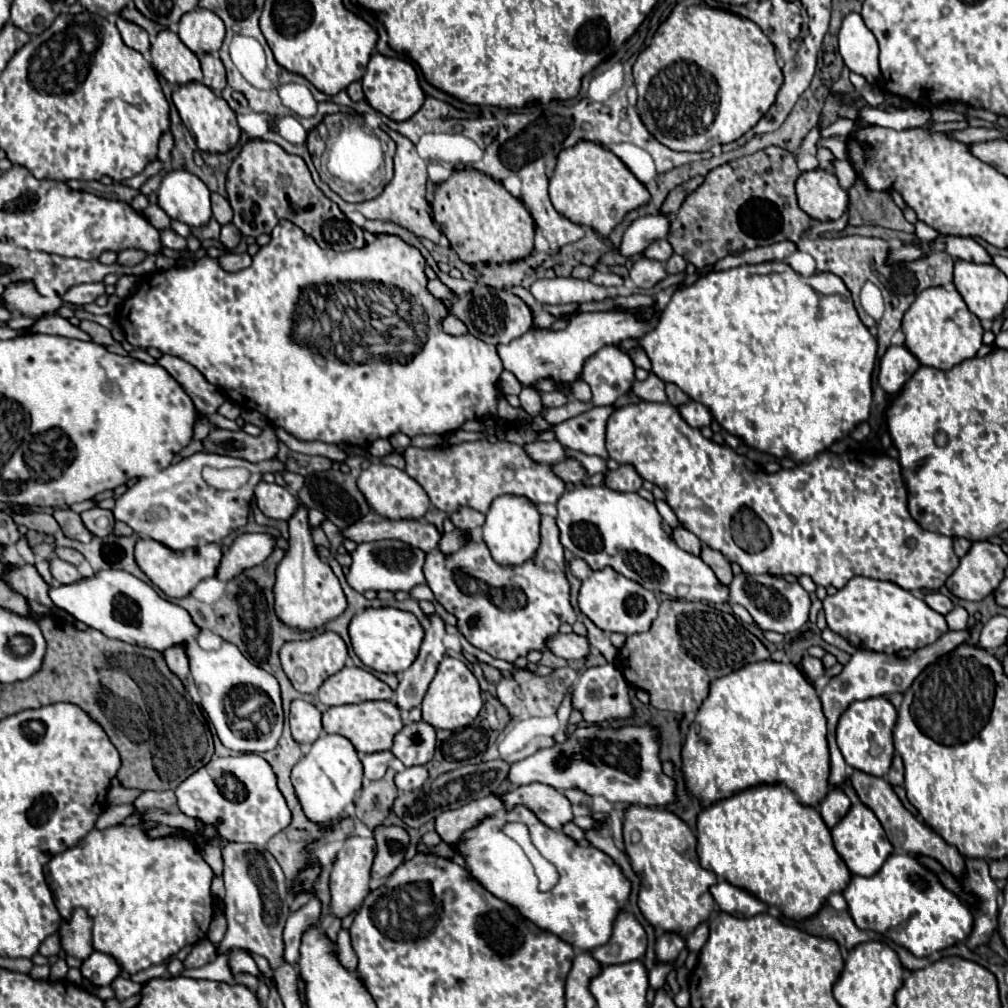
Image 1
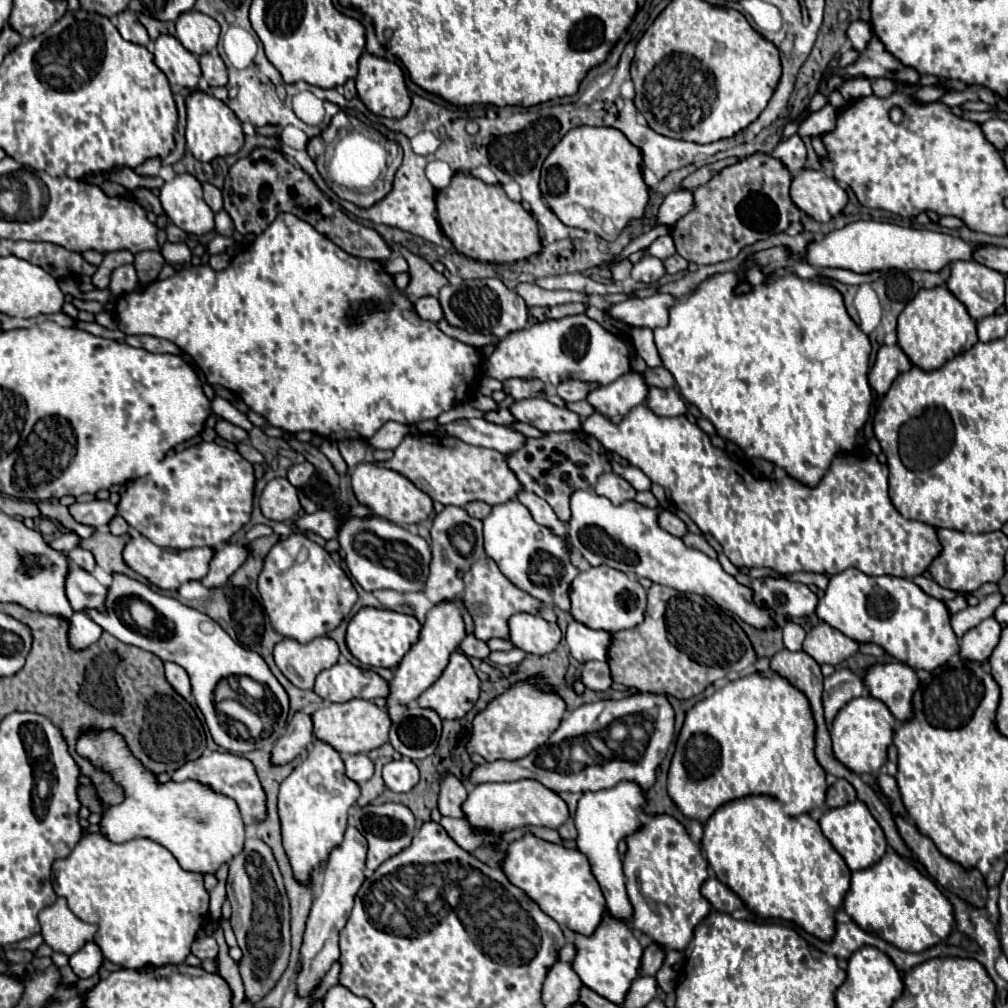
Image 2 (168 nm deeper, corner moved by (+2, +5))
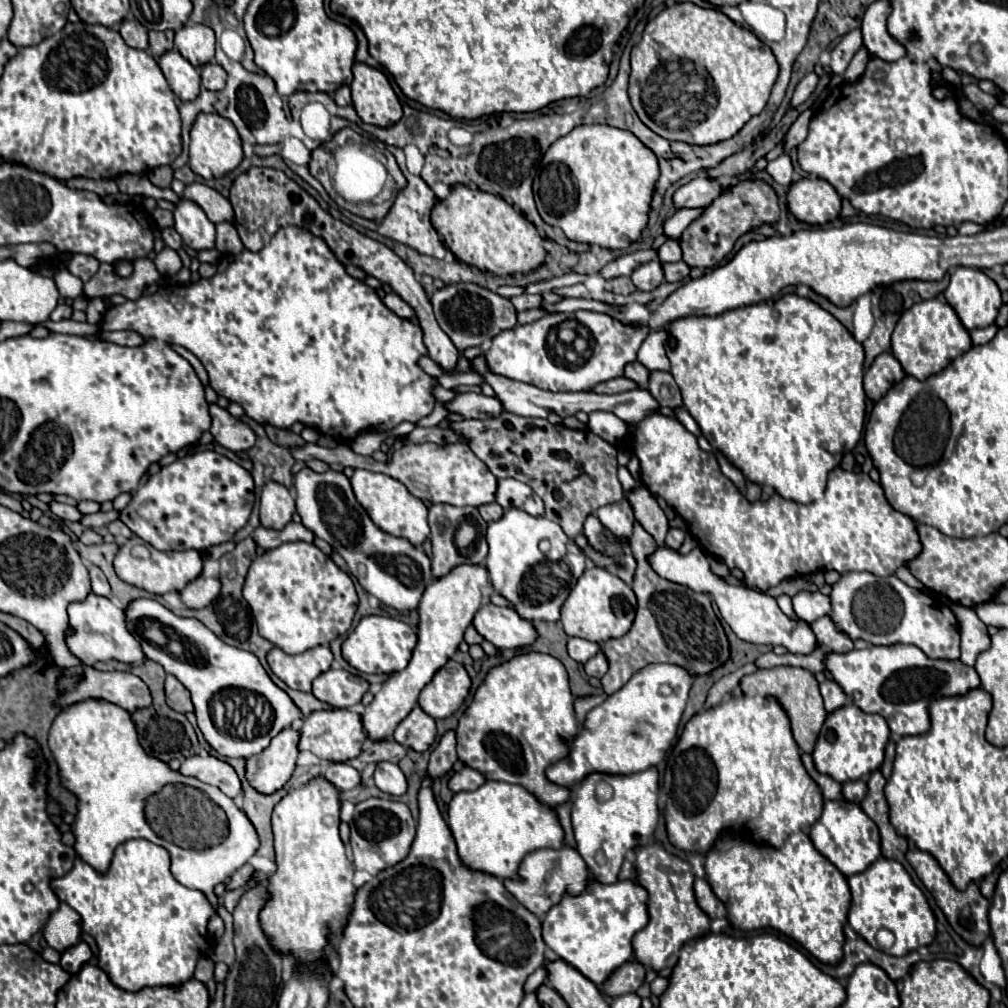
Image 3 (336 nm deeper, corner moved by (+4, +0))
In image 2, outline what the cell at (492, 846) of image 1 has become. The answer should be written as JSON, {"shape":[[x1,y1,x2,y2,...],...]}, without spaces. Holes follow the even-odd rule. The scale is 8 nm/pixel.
{"shape":[[527,833,523,839,509,845,501,867,509,881,521,887,559,925,565,925,581,935,591,935,601,923,605,913,605,897,591,873,587,857,577,849,565,849]]}

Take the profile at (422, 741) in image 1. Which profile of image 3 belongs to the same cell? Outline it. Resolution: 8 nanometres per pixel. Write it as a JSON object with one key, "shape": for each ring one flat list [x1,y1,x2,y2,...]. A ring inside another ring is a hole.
{"shape":[[415,706,409,716,397,726,393,738,397,744,411,748,415,752,425,752,435,742,435,720,425,714,419,706]]}

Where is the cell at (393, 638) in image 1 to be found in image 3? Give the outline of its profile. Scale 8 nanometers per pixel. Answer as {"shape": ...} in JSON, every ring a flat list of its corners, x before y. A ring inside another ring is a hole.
{"shape":[[365,616,343,642,343,658,365,674,391,674,403,670,417,644,417,634,401,620,387,616]]}

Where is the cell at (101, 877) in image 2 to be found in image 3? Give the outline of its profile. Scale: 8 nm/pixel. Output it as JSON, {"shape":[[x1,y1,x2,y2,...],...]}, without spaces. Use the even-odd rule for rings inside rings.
{"shape":[[139,838,139,840,127,840,127,842,123,842,121,846,117,846,117,850,115,850,115,854,113,854,113,860,111,860,111,864,109,864,109,870,107,870,107,872,95,870,95,868,93,868,91,864,87,864,81,856,77,856,75,862,73,862,73,868,71,868,65,876,51,880,51,888,53,888,53,892,57,894,57,898,59,898,61,902,69,904,69,906,81,916,81,920,83,920,83,932,89,934,89,936,93,936,93,940,95,940,95,944,97,944,97,948,99,948,99,968,101,968,103,972,107,972,109,978,111,978,119,988,125,988,125,990,131,990,131,992,139,992,139,990,143,990,143,988,153,988,153,986,157,986,157,984,181,984,181,980,193,978,193,970,195,970,197,960,199,960,201,956,205,956,205,954,209,952,209,948,211,948,211,944,207,944,207,920,215,914,215,910,211,908,207,896,205,896,201,890,193,890,193,888,187,888,187,886,179,884,179,882,175,880,175,876,171,874,171,856,169,856,169,852,167,852,163,846,157,846,157,844,149,842,149,840,143,840,143,838]]}

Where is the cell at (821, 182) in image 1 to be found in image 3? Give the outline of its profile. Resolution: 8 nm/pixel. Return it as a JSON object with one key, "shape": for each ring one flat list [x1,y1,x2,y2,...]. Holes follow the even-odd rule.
{"shape":[[801,178,789,186,789,212,807,224,829,224,841,212,841,196,823,178]]}

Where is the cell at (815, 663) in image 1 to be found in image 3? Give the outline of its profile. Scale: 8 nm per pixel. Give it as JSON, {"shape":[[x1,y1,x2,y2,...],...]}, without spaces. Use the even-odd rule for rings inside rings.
{"shape":[[775,666,769,670,757,670,755,674,749,674,741,680,739,684,743,694,773,694,777,696,777,700,781,702,781,706,787,710,789,718,791,718,791,730,793,730,793,738,799,744,799,748,805,754,811,754,819,736,819,730,827,718,821,694,819,694,819,682,815,680,815,676,805,670,805,668,795,668,795,666]]}

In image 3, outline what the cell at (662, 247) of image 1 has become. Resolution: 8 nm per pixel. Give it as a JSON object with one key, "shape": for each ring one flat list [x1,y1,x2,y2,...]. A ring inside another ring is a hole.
{"shape":[[667,240,659,250,659,262,665,264,665,262,679,262,681,260,681,248,679,248,679,242,677,240]]}

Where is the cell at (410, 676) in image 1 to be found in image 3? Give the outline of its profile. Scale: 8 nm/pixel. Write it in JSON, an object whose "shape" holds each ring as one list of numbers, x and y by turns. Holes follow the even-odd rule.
{"shape":[[433,504,429,508,429,528,431,528,431,544,433,544,433,556,431,556,431,562,433,562,433,578,439,580,443,576,447,576,451,570,455,570,457,566,461,564,483,564,485,562,485,556,487,556,487,542,485,542,485,520,481,520,477,508,453,508,451,504],[463,522,469,522,475,532,477,532,477,538,473,542,473,548,471,550,465,550,461,552,455,544,455,532,459,530,459,526]]}

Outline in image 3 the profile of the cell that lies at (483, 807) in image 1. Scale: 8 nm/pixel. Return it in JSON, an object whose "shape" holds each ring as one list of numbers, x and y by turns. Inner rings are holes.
{"shape":[[447,732,441,740,439,746,431,752,429,760,429,778,435,780,439,776,447,776,457,762,457,752,455,752,455,732]]}

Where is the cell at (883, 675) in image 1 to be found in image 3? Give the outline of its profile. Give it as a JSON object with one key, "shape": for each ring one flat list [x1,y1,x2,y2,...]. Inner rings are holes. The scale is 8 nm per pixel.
{"shape":[[825,680,825,682,821,684,821,696,823,696,823,700,825,700,825,710,827,710,829,714,849,702,849,696,847,696,847,694,841,690,841,686,839,686,837,682,833,682,833,680]]}

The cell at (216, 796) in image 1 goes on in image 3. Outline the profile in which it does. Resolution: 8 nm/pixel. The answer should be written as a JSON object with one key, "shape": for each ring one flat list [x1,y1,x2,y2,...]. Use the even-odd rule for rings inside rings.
{"shape":[[215,756,185,758,179,772,183,776,193,776,193,778,205,782,205,784,217,786,229,798,235,798,237,794,243,794,241,780,237,776,237,772,233,770,233,766,227,764,225,760,215,758]]}

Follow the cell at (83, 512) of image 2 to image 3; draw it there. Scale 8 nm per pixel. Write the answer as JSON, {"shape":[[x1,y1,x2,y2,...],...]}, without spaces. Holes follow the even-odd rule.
{"shape":[[51,502,49,508,51,508,51,512,53,512,55,516,59,516,61,520,81,522,81,518,83,518,83,514,81,514,75,506,67,506,67,504,59,504,59,502]]}

